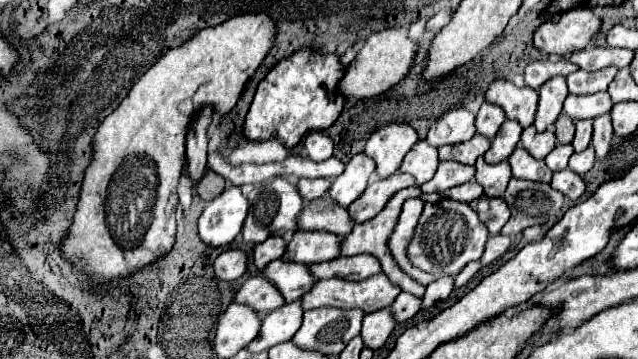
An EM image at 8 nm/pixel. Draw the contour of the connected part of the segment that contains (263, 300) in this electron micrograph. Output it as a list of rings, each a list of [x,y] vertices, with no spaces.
[[[253,276],[241,286],[241,290],[235,296],[235,302],[251,306],[259,316],[265,316],[267,312],[283,306],[285,298],[273,286],[273,282],[269,282],[263,276]]]

